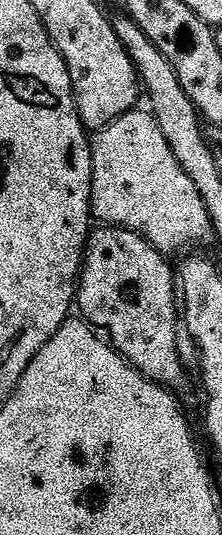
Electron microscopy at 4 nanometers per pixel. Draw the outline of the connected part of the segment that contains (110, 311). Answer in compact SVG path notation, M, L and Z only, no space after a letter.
M97 226L88 236L84 265L80 268L78 311L97 332L107 336L131 367L162 387L177 389L184 383L184 363L179 351L182 311L178 306L178 275L167 262L171 263L164 252L150 245L138 233L125 227Z

